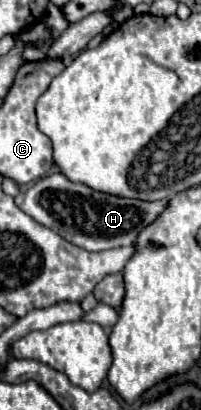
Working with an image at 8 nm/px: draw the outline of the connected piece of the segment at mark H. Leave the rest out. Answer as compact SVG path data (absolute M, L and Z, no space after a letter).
M50 174L46 178L40 178L26 192L20 192L16 196L16 204L18 208L22 208L22 212L58 232L64 240L88 252L102 252L134 244L138 232L164 210L166 200L142 202L132 198L118 198L96 192L84 184L74 184L64 174Z

